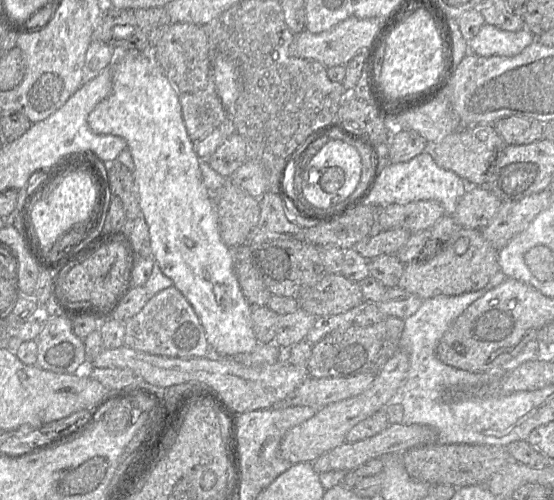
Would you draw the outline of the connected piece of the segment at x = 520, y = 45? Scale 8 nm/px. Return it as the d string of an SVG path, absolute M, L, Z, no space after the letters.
M485 23L478 34L469 41L470 53L482 57L511 57L522 52L537 38L526 28L506 31Z

